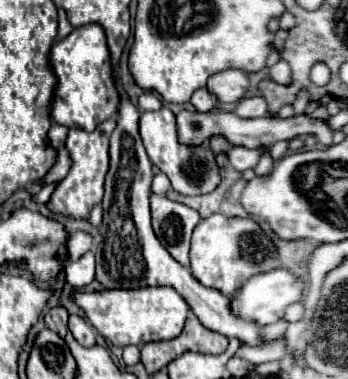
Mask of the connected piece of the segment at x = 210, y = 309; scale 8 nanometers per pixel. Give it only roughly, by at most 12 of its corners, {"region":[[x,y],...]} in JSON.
{"region":[[119,86],[103,222],[105,288],[171,286],[199,322],[259,346],[231,298],[157,240],[139,110]]}

